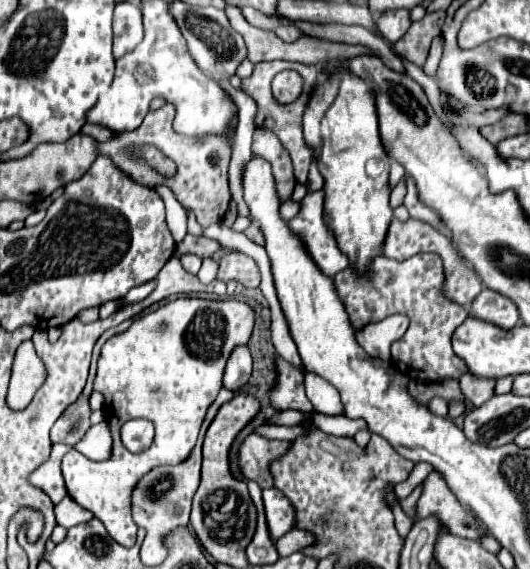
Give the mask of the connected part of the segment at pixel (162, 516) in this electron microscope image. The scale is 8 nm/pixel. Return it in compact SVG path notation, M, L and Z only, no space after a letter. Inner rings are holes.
M222 387L215 401L209 406L200 428L198 439L189 454L187 462L181 462L177 466L157 466L149 470L141 480L139 486L133 490L133 520L137 526L147 528L147 542L161 542L161 536L173 530L175 526L187 526L189 524L189 512L191 512L191 498L199 486L199 472L202 464L202 444L207 428L213 421L223 403L231 400L234 393Z

